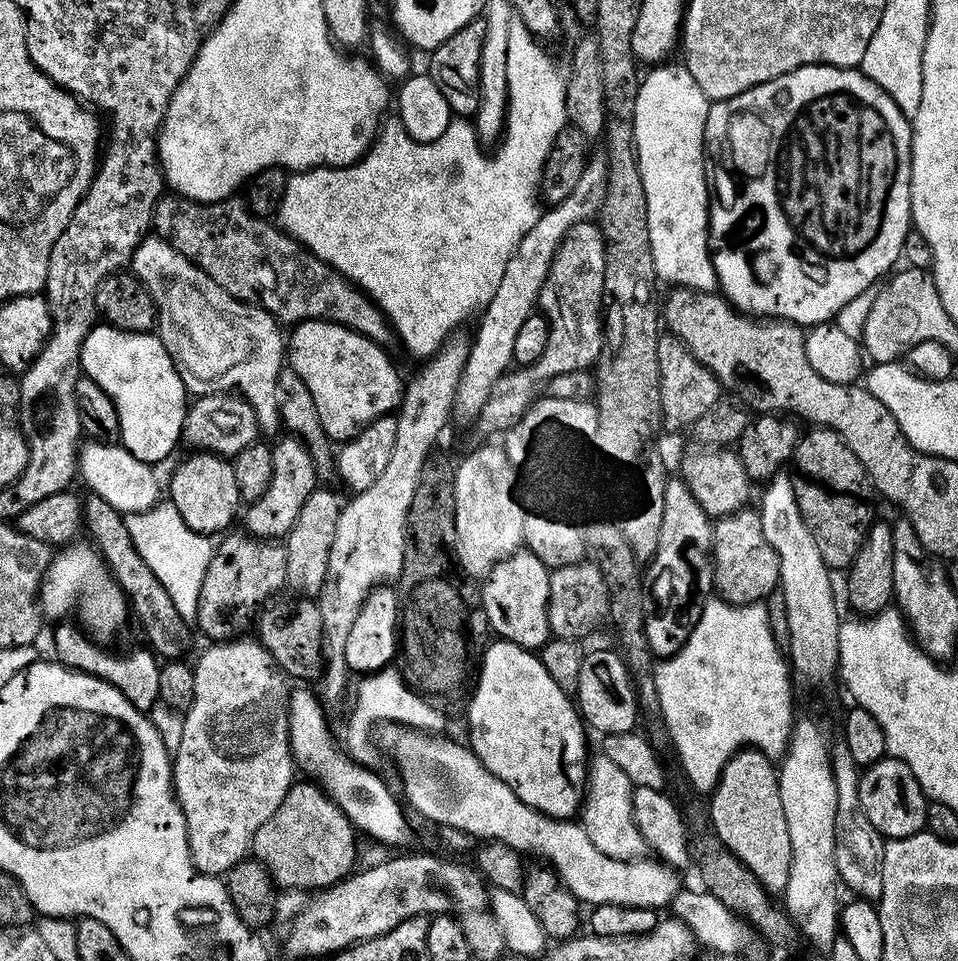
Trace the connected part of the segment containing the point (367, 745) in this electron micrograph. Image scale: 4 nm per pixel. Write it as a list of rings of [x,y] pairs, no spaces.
[[[395,667],[381,668],[378,672],[365,675],[356,688],[356,709],[348,720],[348,733],[344,740],[348,743],[347,755],[358,764],[372,766],[376,760],[377,745],[374,743],[372,724],[395,724],[405,728],[415,728],[417,732],[439,733],[444,724],[444,716],[421,693],[404,683],[404,677]]]

